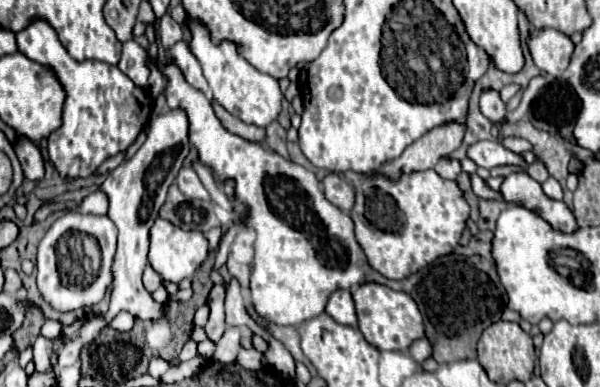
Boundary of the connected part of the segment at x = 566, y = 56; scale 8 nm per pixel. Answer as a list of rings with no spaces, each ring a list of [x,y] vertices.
[[[534,29],[528,39],[528,47],[538,69],[558,77],[570,65],[574,53],[574,43],[568,35],[558,33],[556,29]]]

